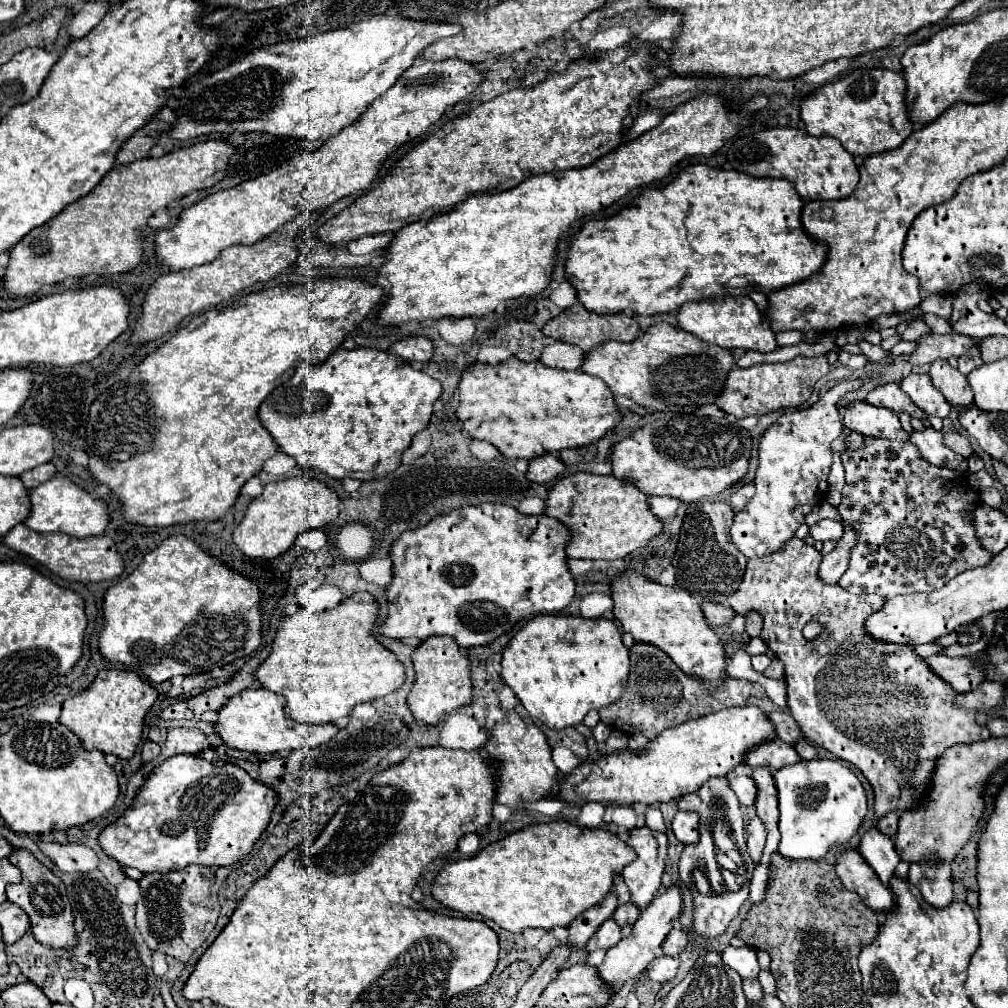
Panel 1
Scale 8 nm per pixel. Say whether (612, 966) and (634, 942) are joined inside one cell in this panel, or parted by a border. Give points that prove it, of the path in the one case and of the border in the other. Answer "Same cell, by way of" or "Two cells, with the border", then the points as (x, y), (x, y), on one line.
Same cell, by way of (624, 954)

